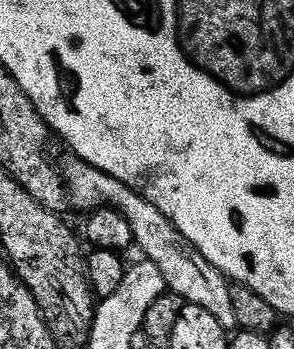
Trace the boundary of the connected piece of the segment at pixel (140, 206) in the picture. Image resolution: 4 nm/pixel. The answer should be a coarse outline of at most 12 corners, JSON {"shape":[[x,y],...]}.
{"shape":[[70,155],[69,204],[120,211],[167,290],[233,330],[232,285],[120,179]]}

